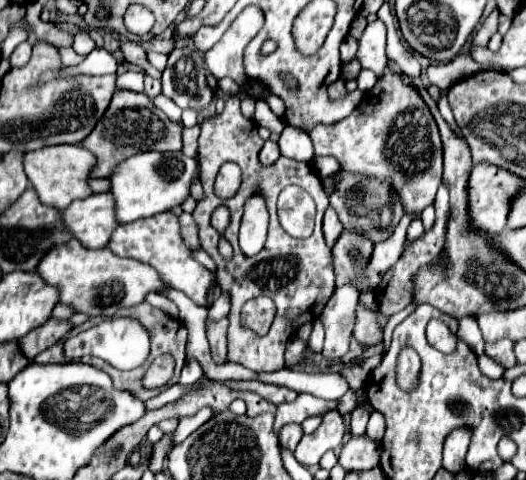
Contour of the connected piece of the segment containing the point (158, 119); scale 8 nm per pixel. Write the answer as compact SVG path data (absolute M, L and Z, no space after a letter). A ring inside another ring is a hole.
M118 89L102 121L98 121L90 137L86 137L86 141L82 143L82 147L92 151L98 159L98 167L94 169L92 177L110 177L110 173L114 171L114 165L118 165L118 161L126 161L126 157L134 153L182 151L182 129L184 125L180 121L178 123L170 121L164 115L164 111L160 111L150 101L148 95L128 91L128 89Z

